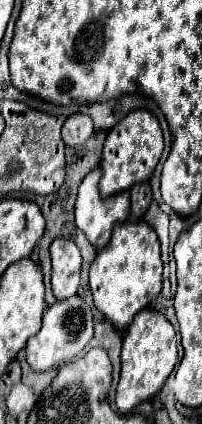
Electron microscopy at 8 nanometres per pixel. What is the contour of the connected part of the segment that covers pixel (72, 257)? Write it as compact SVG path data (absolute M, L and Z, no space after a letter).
M53 239L49 253L53 265L53 293L57 299L67 299L75 295L79 287L81 253L71 239Z

